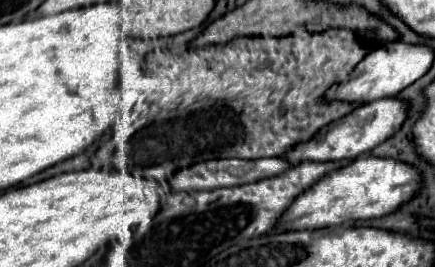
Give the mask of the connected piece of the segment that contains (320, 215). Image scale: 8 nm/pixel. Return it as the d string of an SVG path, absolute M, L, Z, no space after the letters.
M359 155L349 165L329 171L313 183L313 187L305 189L305 193L297 195L293 203L285 209L285 215L277 219L275 229L281 231L303 231L315 227L339 227L347 221L367 221L375 217L383 217L395 211L403 201L411 199L419 187L419 177L413 167L395 159L379 159L373 155Z

